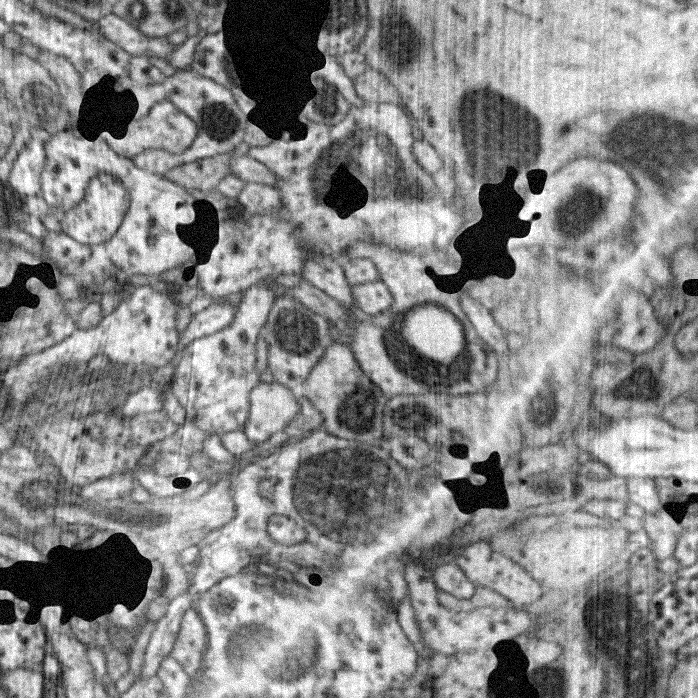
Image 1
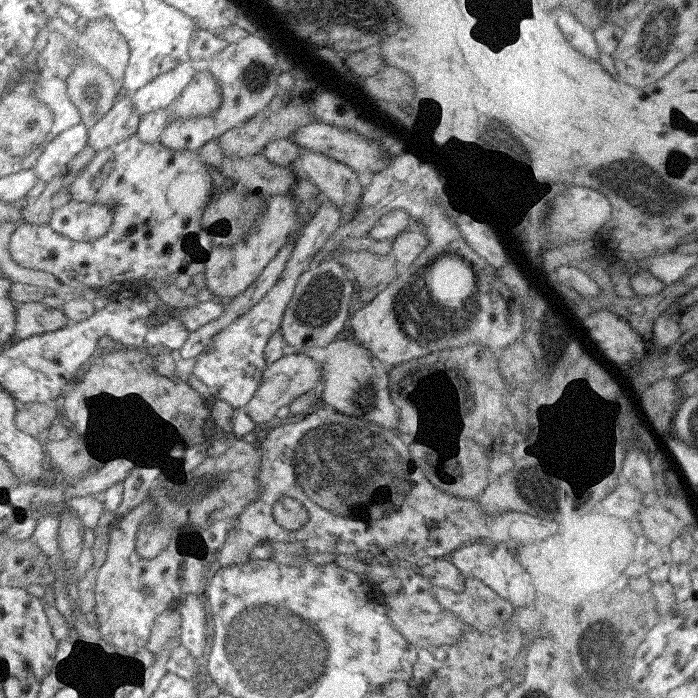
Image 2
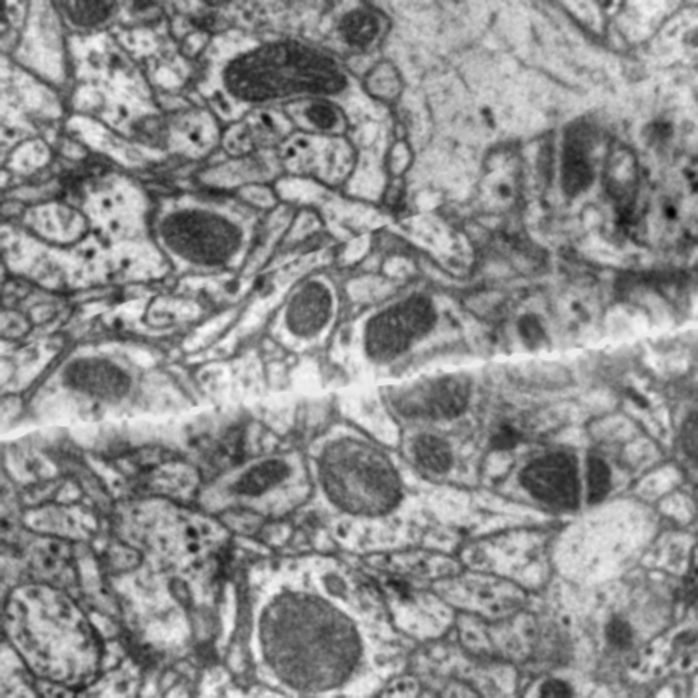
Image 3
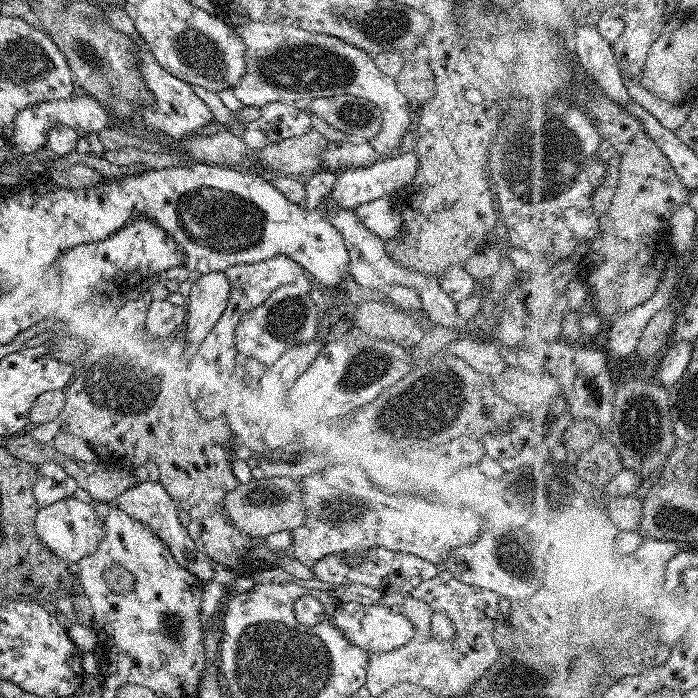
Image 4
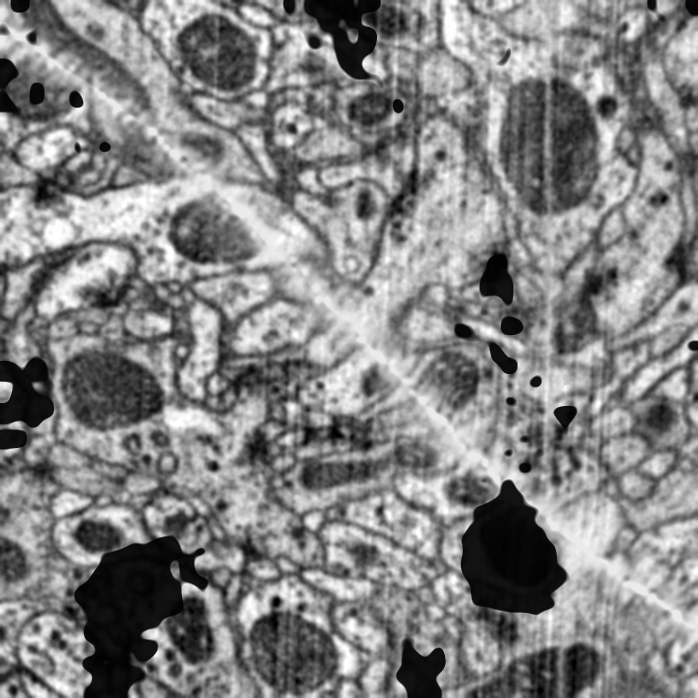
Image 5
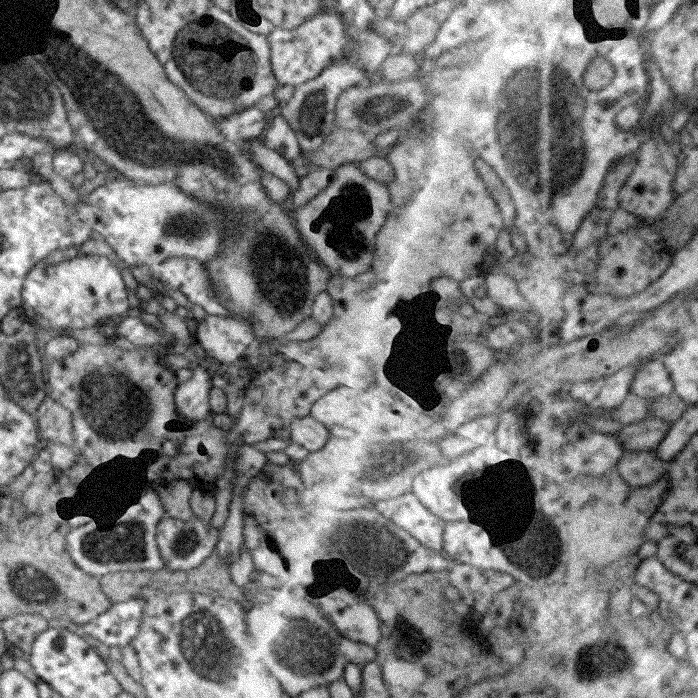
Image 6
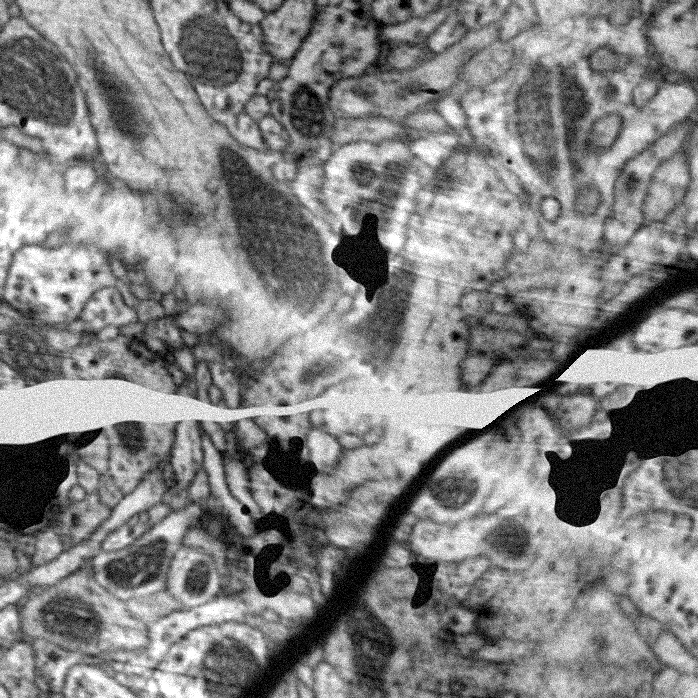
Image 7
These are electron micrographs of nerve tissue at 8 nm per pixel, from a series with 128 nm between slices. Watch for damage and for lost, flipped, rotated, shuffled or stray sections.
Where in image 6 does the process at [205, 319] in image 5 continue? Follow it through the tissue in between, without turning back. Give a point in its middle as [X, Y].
[191, 399]

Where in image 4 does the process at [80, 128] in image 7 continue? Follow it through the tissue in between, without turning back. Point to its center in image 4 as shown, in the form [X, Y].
[13, 64]

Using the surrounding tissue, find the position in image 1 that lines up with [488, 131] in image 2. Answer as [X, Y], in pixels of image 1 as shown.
[484, 119]

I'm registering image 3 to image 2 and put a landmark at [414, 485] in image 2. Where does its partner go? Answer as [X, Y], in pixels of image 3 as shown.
[407, 485]

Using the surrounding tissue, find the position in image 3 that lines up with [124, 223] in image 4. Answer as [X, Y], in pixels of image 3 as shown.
[94, 236]

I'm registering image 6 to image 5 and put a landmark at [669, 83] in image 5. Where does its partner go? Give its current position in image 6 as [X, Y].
[666, 74]

